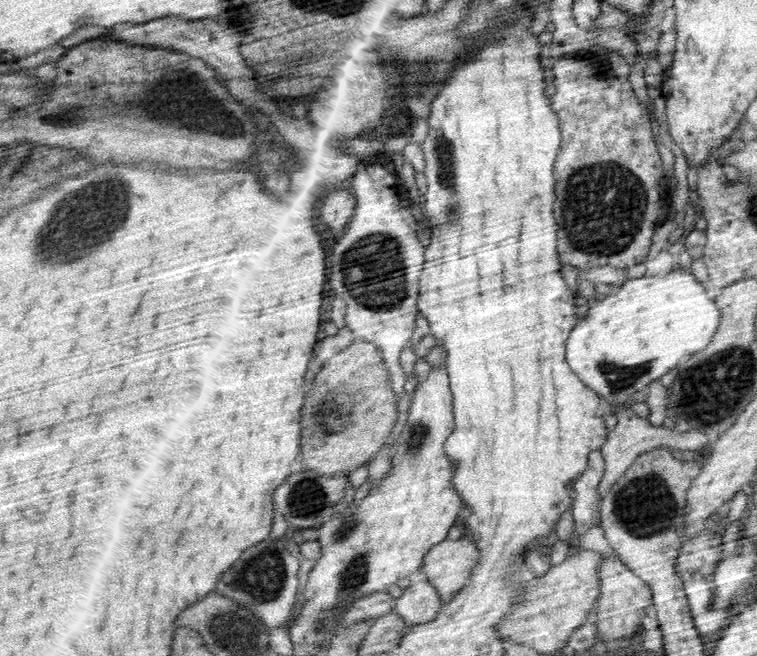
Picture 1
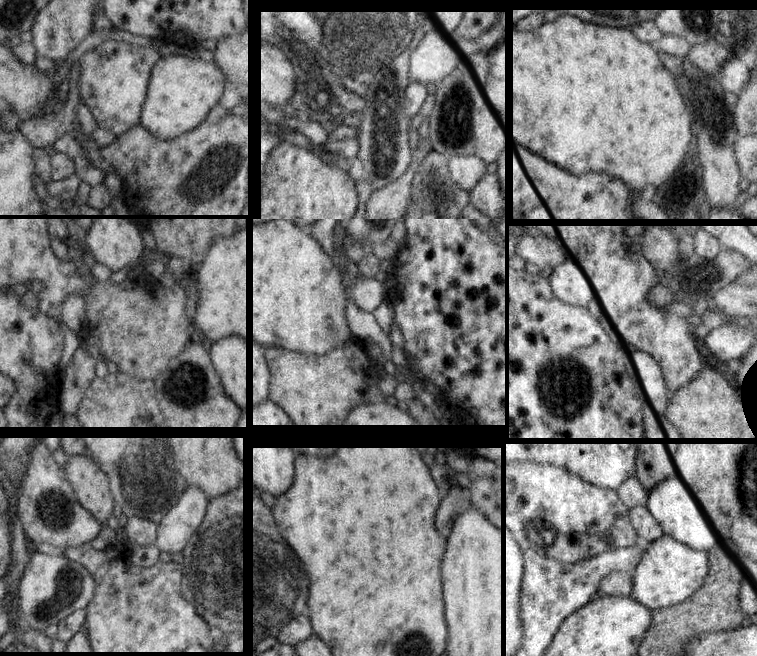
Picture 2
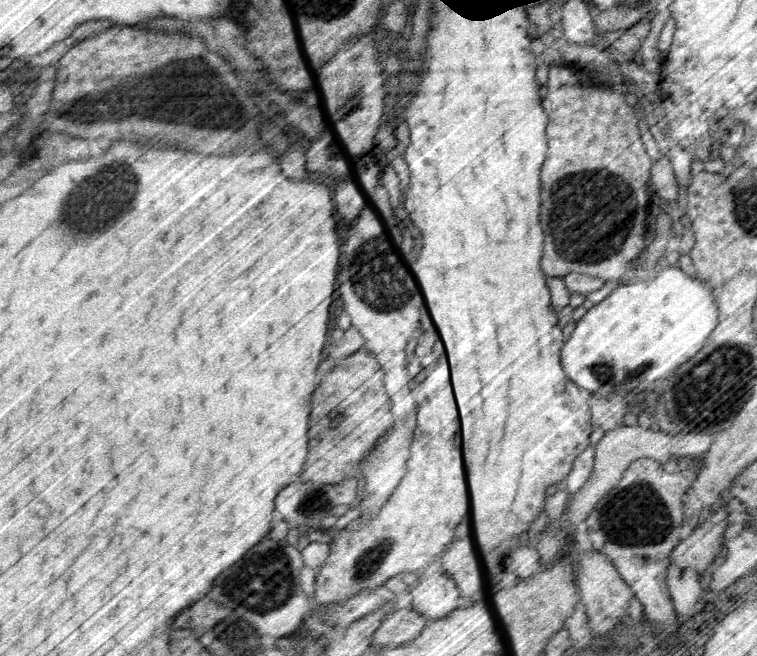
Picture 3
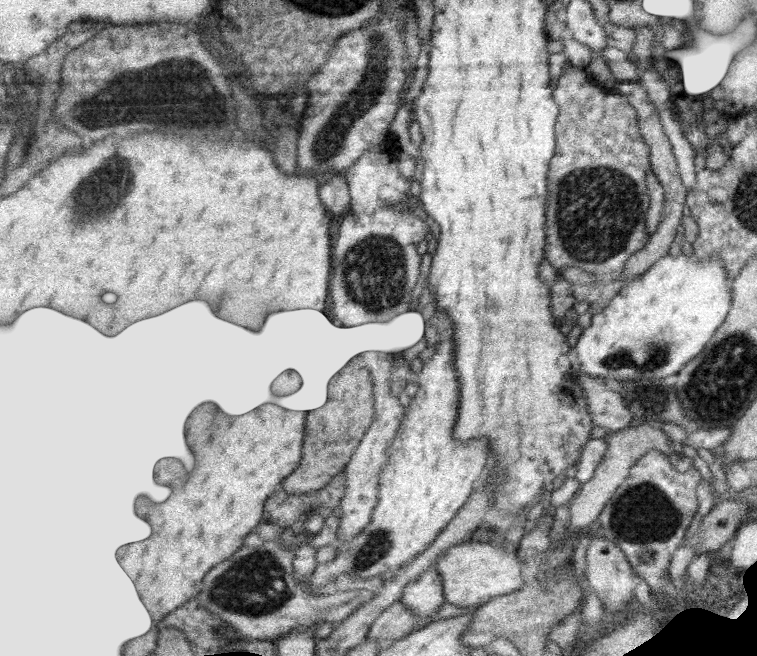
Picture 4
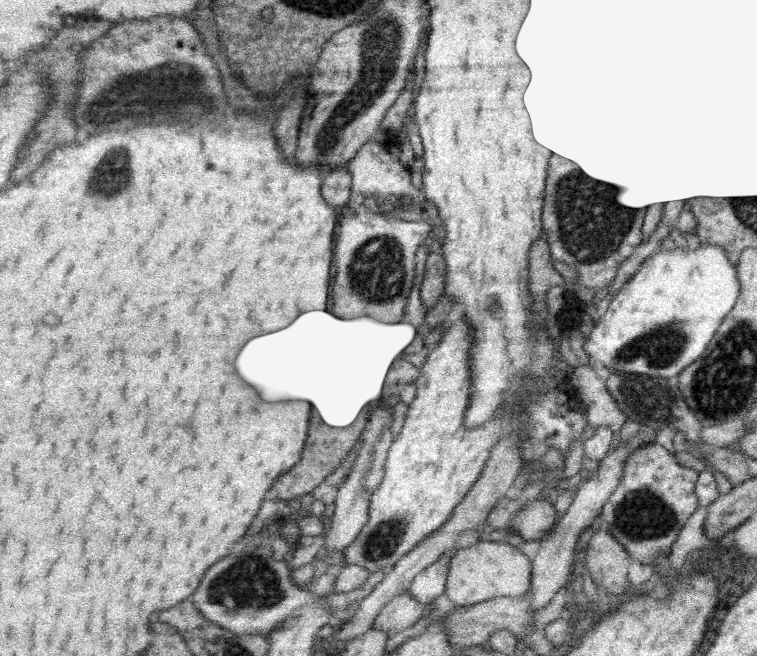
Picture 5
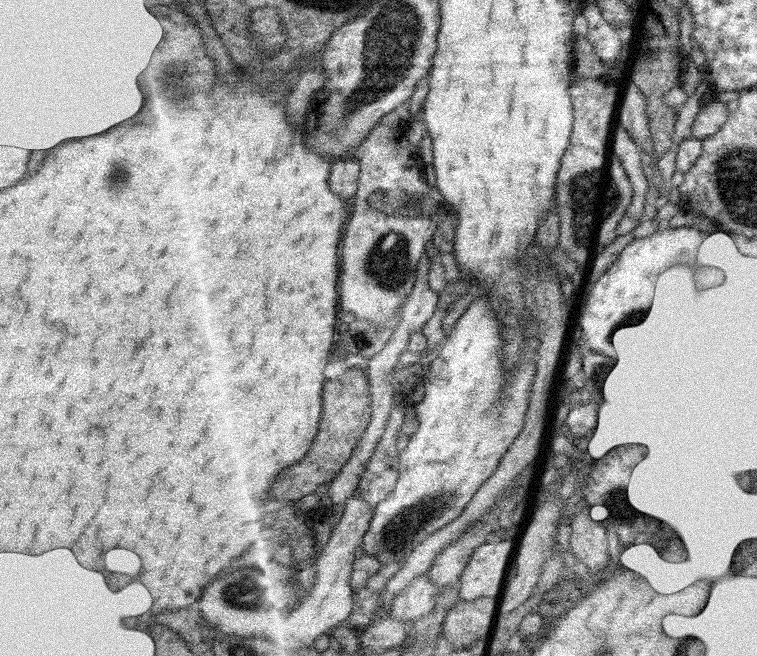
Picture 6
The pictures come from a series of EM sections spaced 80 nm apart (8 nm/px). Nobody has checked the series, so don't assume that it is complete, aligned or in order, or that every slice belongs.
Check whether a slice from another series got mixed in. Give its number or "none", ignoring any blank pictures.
2

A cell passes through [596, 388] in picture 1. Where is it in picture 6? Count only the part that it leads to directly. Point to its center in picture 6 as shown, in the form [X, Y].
[642, 311]

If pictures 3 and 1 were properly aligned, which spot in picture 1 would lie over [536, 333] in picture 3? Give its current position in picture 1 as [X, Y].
[546, 326]

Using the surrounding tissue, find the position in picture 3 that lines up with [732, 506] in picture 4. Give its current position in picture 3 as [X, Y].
[726, 508]

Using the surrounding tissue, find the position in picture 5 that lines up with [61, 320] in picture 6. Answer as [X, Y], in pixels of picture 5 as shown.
[56, 314]

